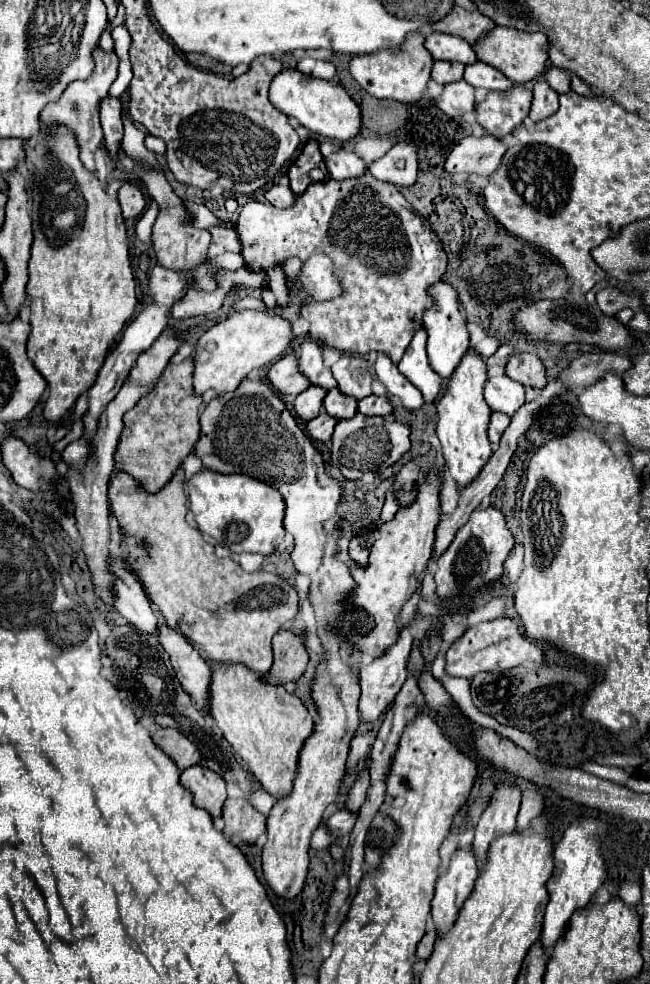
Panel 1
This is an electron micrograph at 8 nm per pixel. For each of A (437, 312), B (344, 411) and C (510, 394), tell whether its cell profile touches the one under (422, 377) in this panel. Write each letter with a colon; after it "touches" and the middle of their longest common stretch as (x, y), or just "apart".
A: touches (427, 355)
B: apart
C: apart

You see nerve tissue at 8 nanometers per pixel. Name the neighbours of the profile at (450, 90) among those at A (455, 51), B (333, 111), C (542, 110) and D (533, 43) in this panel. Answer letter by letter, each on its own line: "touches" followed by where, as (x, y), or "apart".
A: apart
B: apart
C: apart
D: apart

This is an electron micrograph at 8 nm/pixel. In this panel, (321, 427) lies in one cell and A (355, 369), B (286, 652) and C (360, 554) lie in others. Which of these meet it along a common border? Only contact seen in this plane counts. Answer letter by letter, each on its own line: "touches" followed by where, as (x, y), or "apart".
A: apart
B: apart
C: apart

